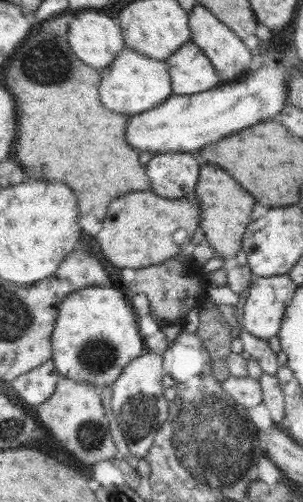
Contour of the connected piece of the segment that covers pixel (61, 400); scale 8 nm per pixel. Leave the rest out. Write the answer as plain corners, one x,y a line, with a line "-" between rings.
60,376
53,395
47,401
38,405
36,415
37,419
41,421
41,425
45,429
49,429
49,433
53,435
53,439
50,441
51,450
58,449
55,441
57,439
59,445
63,445
67,451
71,451
79,461
83,461
87,465
93,465
93,463
99,463
99,461
112,461
115,459
115,455
119,456
109,430
109,420
106,417
105,408
101,404
101,398
99,398
99,391
96,386
86,381
75,381

